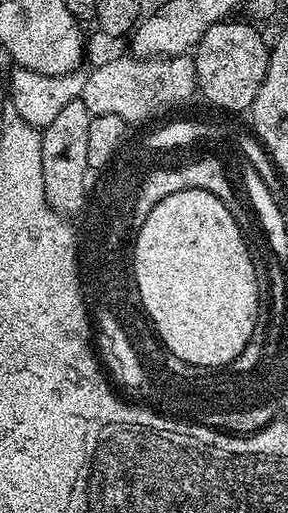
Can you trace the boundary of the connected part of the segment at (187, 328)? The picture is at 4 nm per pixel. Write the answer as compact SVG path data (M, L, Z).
M180 190L180 194L168 194L140 226L132 253L142 310L158 340L176 358L196 367L229 366L248 346L260 315L251 249L227 205L227 201L208 194L208 190Z

